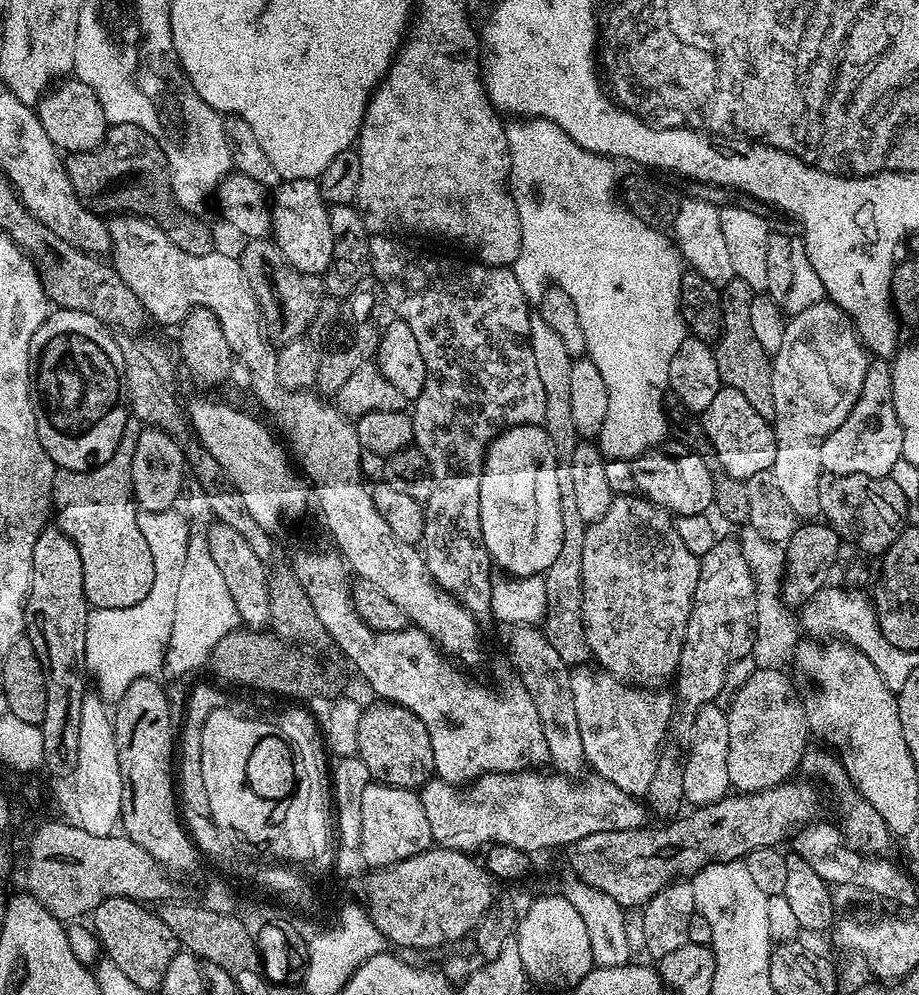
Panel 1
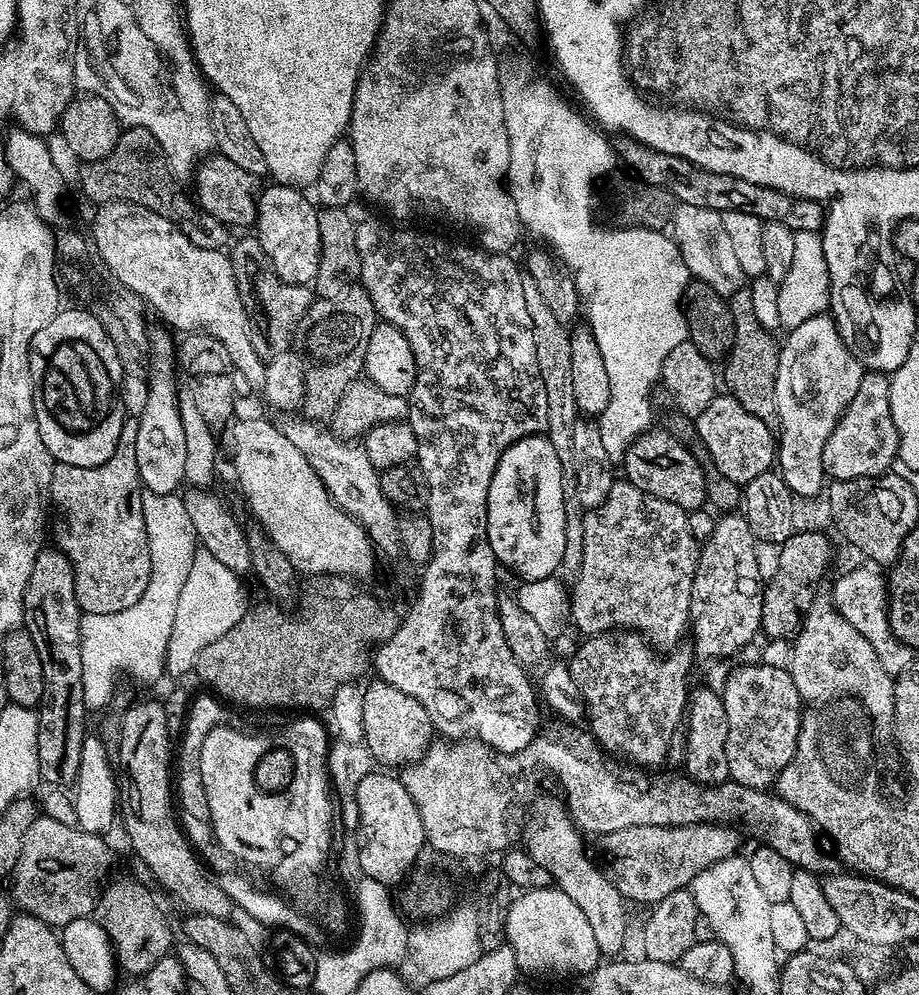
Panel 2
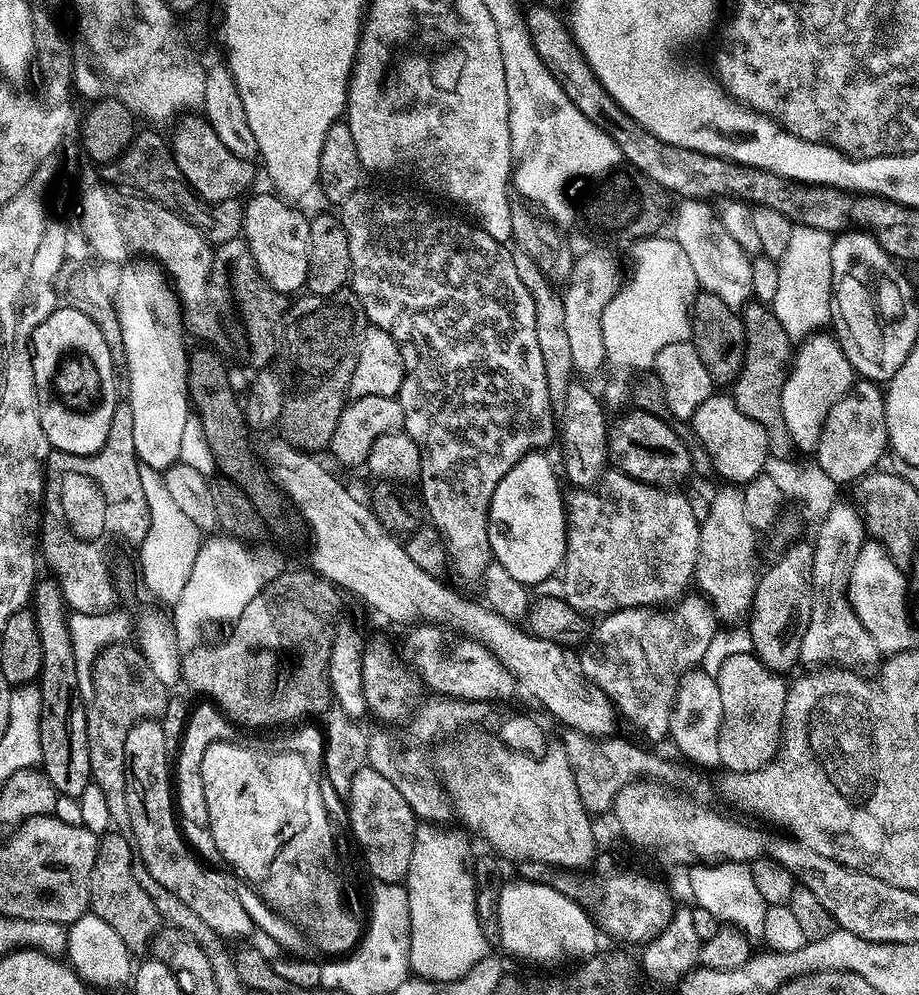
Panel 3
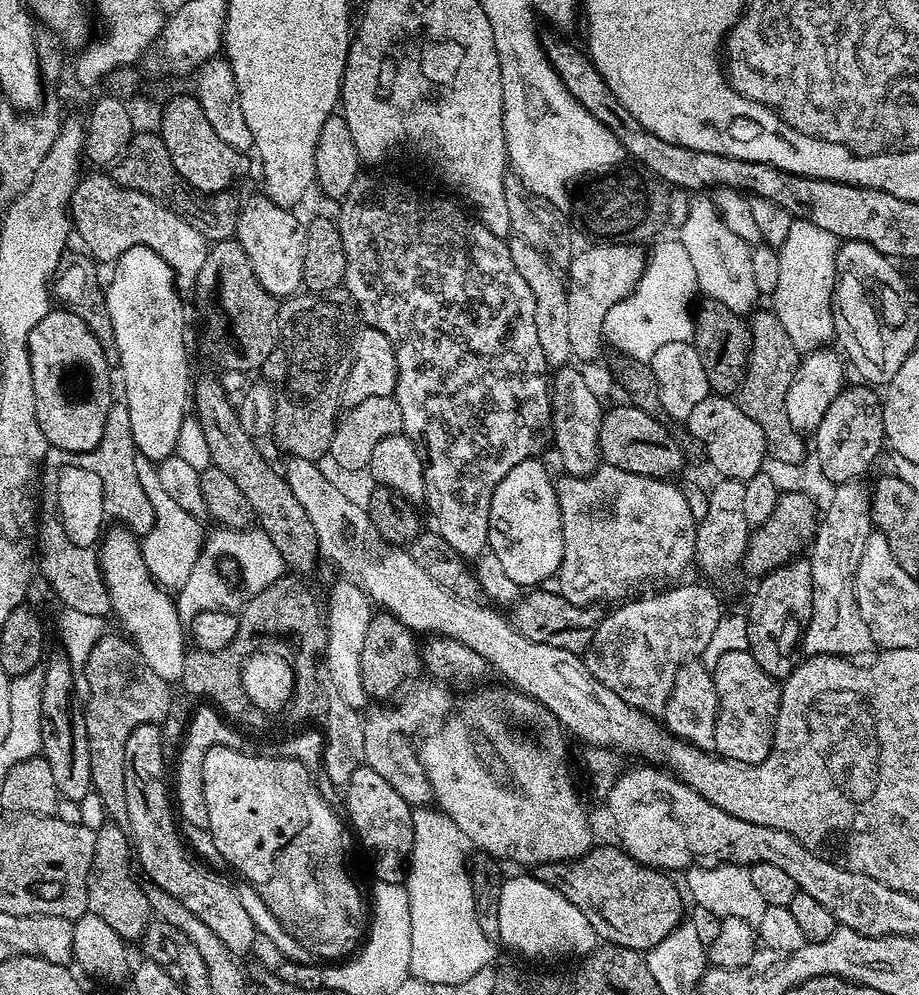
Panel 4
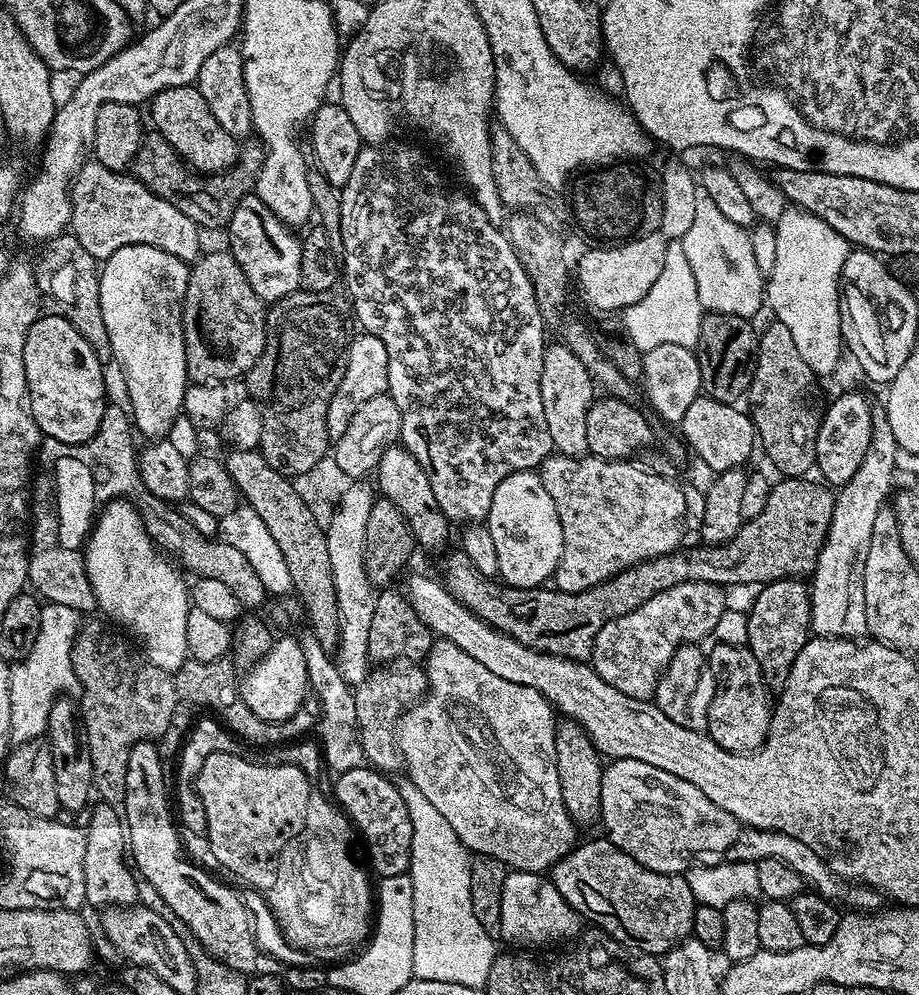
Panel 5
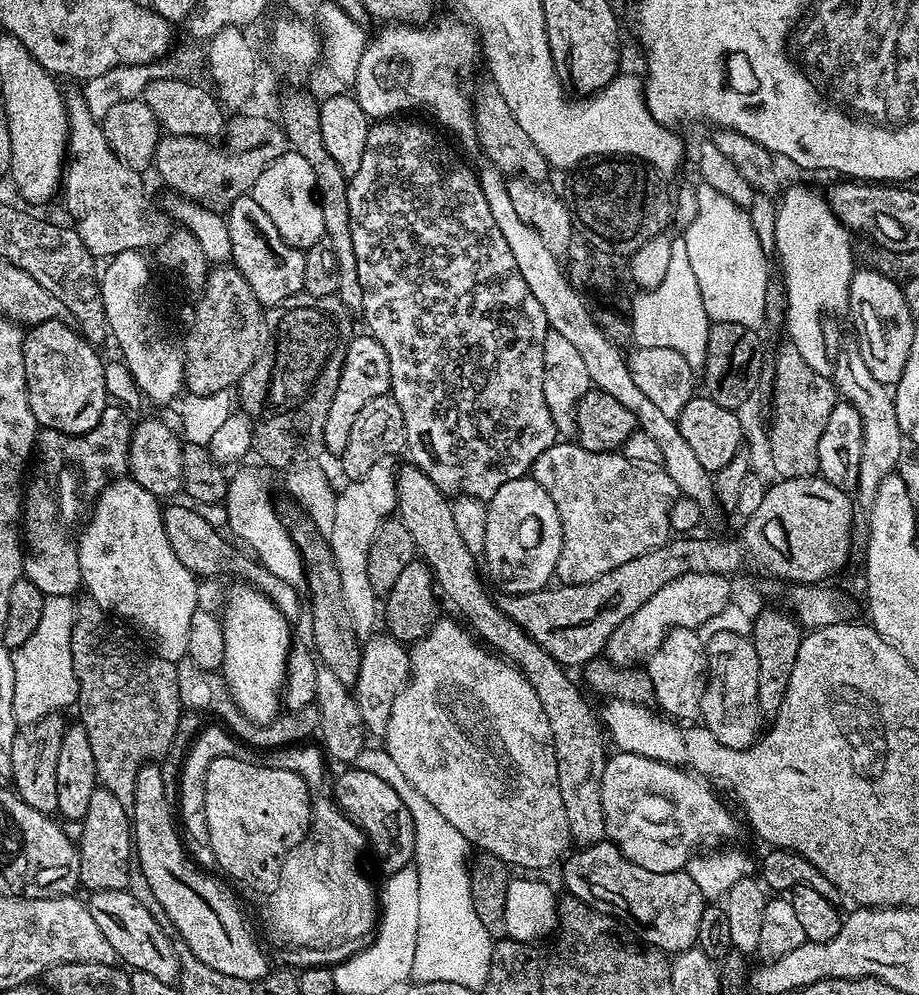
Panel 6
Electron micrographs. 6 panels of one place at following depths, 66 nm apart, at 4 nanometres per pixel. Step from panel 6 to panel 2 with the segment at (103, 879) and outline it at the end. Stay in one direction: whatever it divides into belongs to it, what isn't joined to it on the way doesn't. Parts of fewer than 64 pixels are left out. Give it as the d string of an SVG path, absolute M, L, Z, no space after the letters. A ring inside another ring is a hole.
M114 880L101 891L94 919L112 940L117 965L123 971L125 968L126 971L133 972L136 975L133 977L140 978L162 957L173 951L172 928L168 925L159 902L152 897L152 892L146 885L139 884L136 880Z

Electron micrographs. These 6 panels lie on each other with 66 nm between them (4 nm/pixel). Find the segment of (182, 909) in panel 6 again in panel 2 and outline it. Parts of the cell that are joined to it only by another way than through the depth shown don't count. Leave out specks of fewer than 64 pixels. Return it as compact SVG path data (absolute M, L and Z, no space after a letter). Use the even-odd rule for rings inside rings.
M159 699L140 700L137 704L132 704L125 710L124 721L120 724L120 764L124 767L124 776L122 772L122 824L124 820L124 832L128 835L128 840L132 843L133 850L140 855L141 862L152 871L153 878L156 879L157 882L160 883L178 903L185 904L185 906L188 907L187 911L189 913L206 914L210 918L222 918L223 920L229 919L229 917L233 915L231 912L234 912L234 905L231 898L227 897L225 891L219 886L217 877L213 875L208 865L206 865L200 856L193 851L192 845L188 843L187 837L181 831L181 825L178 823L177 813L172 813L172 804L174 808L174 776L171 771L168 773L168 767L171 769L174 764L174 740L173 737L168 735L168 731L166 730L166 710Z

